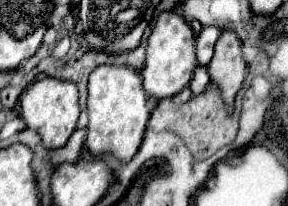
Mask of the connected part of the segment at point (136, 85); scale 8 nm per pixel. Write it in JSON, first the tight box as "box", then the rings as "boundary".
{"box":[88,66,150,162],"boundary":[[[98,66],[88,80],[88,138],[90,154],[110,152],[120,162],[132,160],[142,144],[146,122],[150,118],[148,94],[142,88],[142,74],[132,66]]]}

